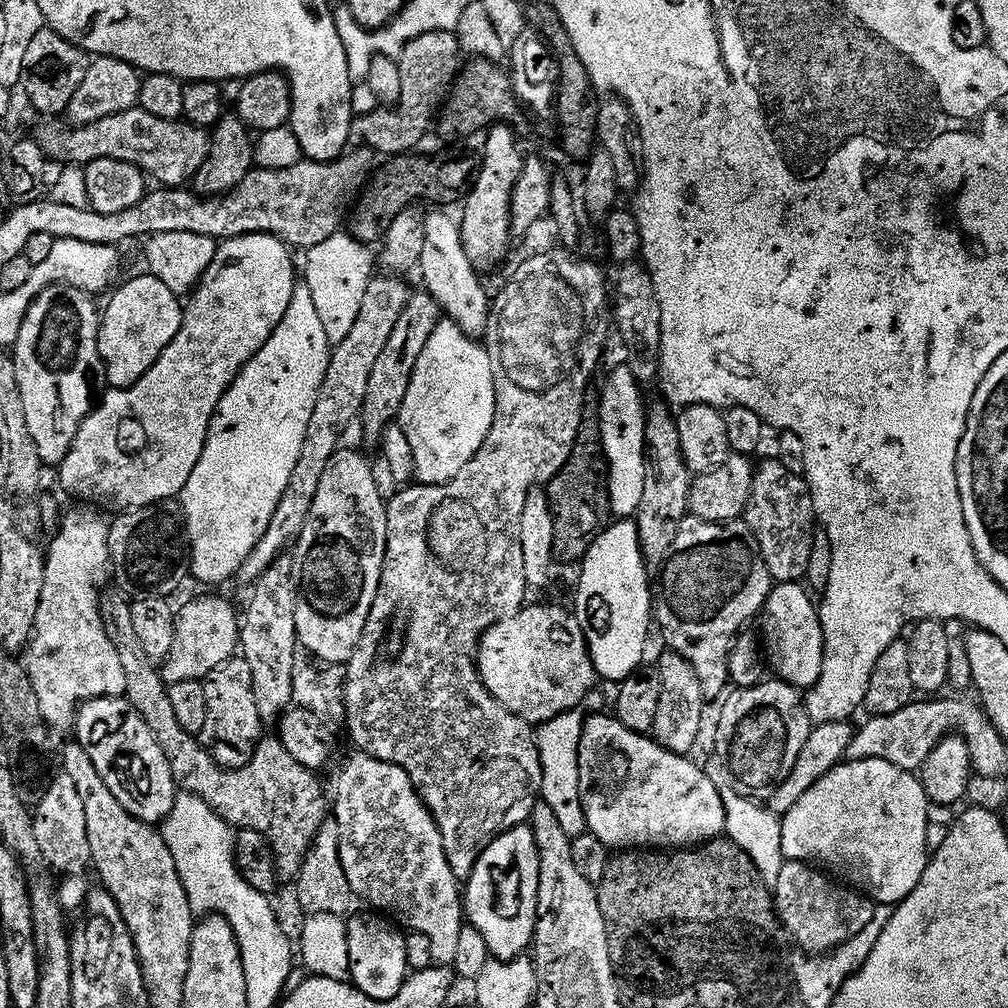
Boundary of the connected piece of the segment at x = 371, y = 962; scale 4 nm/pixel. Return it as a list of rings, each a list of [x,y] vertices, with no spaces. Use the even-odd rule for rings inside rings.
[[[367,911],[361,916],[353,915],[346,924],[350,980],[372,999],[392,999],[410,975],[410,962],[406,958],[406,936],[387,915]]]

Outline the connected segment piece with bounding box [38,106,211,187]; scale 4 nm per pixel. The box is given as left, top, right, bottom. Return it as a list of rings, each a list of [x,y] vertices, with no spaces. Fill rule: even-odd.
[[[141,106],[108,116],[84,127],[66,128],[50,126],[41,136],[38,136],[38,143],[49,159],[62,160],[64,164],[78,166],[88,165],[98,159],[120,160],[137,165],[147,175],[152,178],[154,176],[157,179],[156,182],[163,187],[183,187],[190,179],[193,179],[208,158],[211,146],[211,137],[205,129],[197,128],[184,120],[158,118]]]

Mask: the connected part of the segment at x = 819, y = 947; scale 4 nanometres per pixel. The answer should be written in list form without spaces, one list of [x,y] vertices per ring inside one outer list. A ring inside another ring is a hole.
[[[785,860],[774,887],[774,907],[787,935],[793,941],[796,939],[805,948],[805,953],[827,954],[843,946],[860,931],[866,930],[871,919],[874,918],[877,903],[875,900],[869,900],[864,893],[856,891],[855,888],[837,882],[831,875],[825,874],[811,863],[802,860]]]

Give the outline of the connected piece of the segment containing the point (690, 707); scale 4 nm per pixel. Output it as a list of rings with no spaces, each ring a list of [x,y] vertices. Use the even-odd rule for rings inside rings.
[[[664,650],[658,663],[661,676],[661,702],[658,706],[657,720],[654,722],[651,735],[657,744],[679,756],[688,756],[696,748],[700,740],[700,727],[704,724],[704,707],[706,701],[702,694],[702,686],[698,682],[698,674],[677,652]]]

